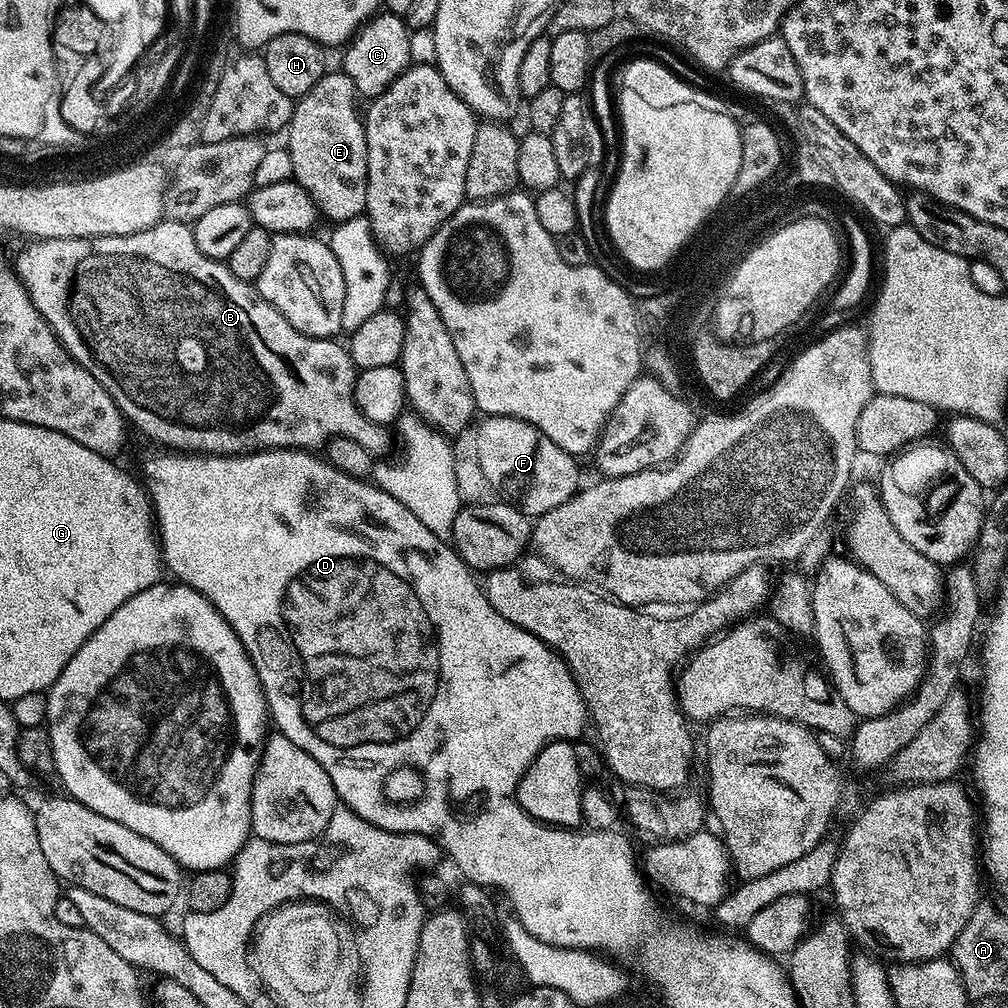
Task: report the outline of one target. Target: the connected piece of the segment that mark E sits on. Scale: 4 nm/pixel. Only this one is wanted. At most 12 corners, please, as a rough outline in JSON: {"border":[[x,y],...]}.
{"border":[[325,71],[286,129],[292,180],[332,222],[366,212],[358,93]]}

